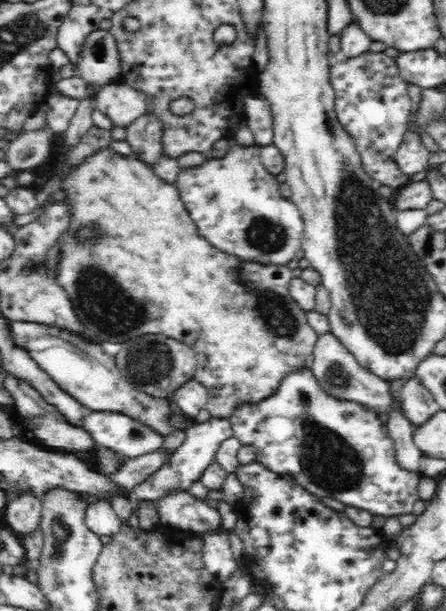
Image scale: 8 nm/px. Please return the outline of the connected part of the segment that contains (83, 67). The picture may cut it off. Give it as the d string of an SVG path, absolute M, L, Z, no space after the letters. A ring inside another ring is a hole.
M98 28L88 36L84 55L76 67L77 73L90 82L104 85L119 79L119 67L114 36L108 30Z

